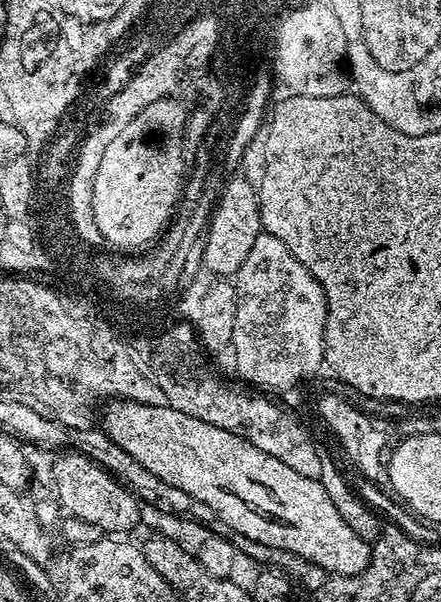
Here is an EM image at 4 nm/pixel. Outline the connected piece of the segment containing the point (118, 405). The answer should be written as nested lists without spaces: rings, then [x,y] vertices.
[[[136,399],[111,400],[100,413],[102,432],[110,436],[112,443],[132,455],[135,466],[152,471],[152,475],[156,475],[164,483],[212,507],[215,518],[219,522],[223,521],[230,533],[239,533],[248,539],[256,539],[256,543],[268,543],[270,547],[292,551],[316,563],[333,576],[356,575],[368,567],[371,542],[366,542],[367,538],[363,534],[357,533],[345,522],[321,480],[300,475],[280,459],[260,451],[259,447],[253,446],[240,435],[221,430],[212,423],[204,423],[204,419],[196,419],[184,409],[175,409],[173,405],[149,404],[145,405]]]

